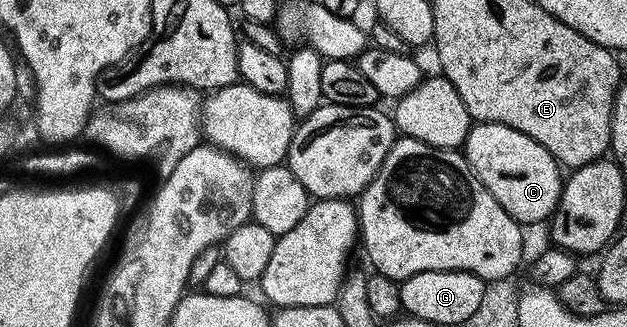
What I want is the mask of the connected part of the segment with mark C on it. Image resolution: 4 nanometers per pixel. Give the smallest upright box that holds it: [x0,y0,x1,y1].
[462,123,562,224]

